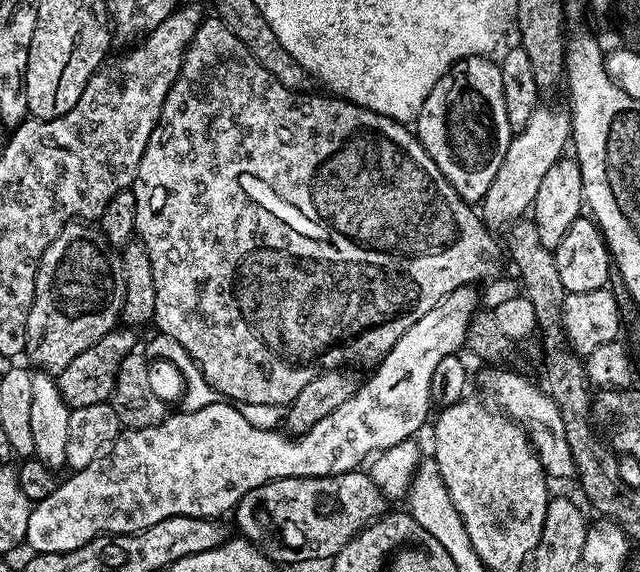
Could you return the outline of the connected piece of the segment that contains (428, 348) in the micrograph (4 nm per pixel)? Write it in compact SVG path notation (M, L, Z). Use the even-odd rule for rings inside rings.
M463 285L450 293L440 305L433 307L429 315L417 319L397 343L374 366L375 374L364 380L356 391L333 415L325 415L321 423L313 423L309 431L298 435L288 435L278 428L262 429L253 427L245 419L242 408L216 399L212 405L200 409L187 409L183 413L172 412L161 423L153 427L123 429L106 457L89 463L89 467L76 469L71 478L60 480L59 485L49 495L49 499L34 502L29 515L26 548L35 553L68 553L94 537L139 533L161 523L170 517L222 518L222 513L230 514L253 487L261 487L270 481L286 477L324 477L353 473L360 468L363 460L374 458L385 449L410 441L415 432L427 421L427 412L433 409L431 384L437 363L446 357L454 357L467 343L467 328L472 317L480 308L480 294L471 285Z

